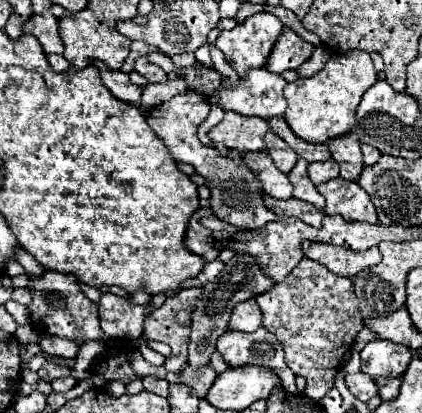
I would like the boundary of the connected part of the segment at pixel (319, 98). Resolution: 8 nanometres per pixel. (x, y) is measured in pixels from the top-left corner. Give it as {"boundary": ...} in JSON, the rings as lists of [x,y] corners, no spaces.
{"boundary":[[[346,51],[330,57],[320,73],[286,85],[284,97],[288,101],[288,109],[284,119],[290,129],[308,143],[326,143],[334,137],[346,135],[356,123],[356,109],[364,91],[376,81],[376,69],[366,51]]]}

